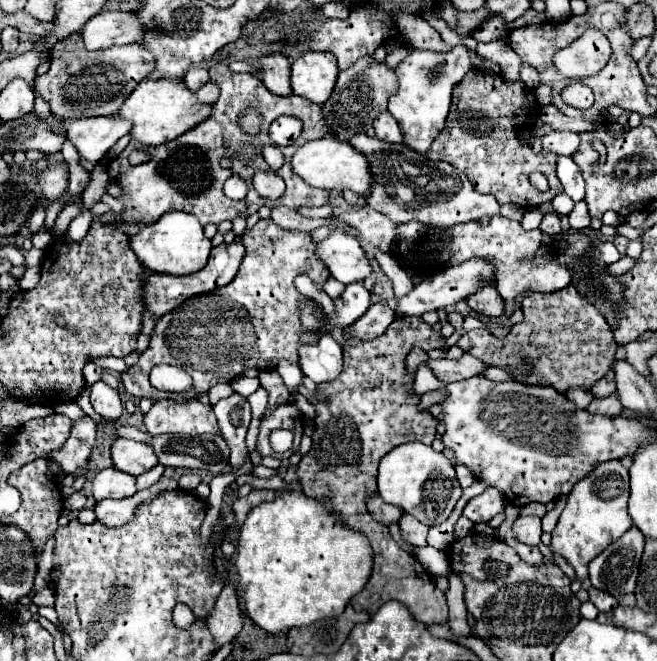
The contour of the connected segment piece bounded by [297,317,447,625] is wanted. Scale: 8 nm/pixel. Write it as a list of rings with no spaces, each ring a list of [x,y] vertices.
[[[397,317],[389,329],[373,339],[373,341],[359,341],[359,339],[347,339],[343,347],[345,355],[345,365],[343,371],[337,379],[321,383],[319,391],[321,395],[327,397],[325,403],[313,403],[317,409],[317,419],[315,419],[315,431],[311,435],[313,447],[307,455],[303,455],[299,467],[297,467],[297,477],[301,481],[301,489],[307,497],[319,501],[327,511],[337,513],[339,521],[345,523],[345,527],[363,533],[371,547],[373,547],[373,571],[367,581],[367,585],[351,599],[351,605],[355,611],[365,611],[373,615],[383,603],[397,599],[403,603],[411,615],[427,625],[433,623],[445,623],[447,621],[447,601],[445,593],[441,593],[433,577],[423,569],[423,565],[407,551],[403,551],[389,535],[389,529],[381,523],[377,523],[369,511],[367,511],[367,499],[377,497],[377,465],[381,457],[391,451],[397,445],[409,443],[409,441],[421,441],[425,445],[431,445],[435,439],[435,425],[437,421],[431,417],[429,411],[421,413],[417,409],[419,397],[411,391],[413,375],[405,371],[405,355],[413,347],[421,347],[425,351],[429,349],[441,349],[445,345],[445,337],[441,333],[433,333],[431,327],[421,319],[421,317]]]

